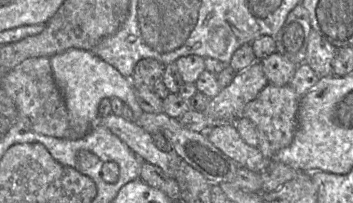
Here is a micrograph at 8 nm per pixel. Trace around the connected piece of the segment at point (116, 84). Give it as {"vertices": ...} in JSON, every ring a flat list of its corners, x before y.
{"vertices":[[72,48,50,57,54,80,60,89,68,112,68,138,78,140,90,132,98,121,99,103,104,98,119,98,133,112,134,123,144,113,137,102,132,79,128,79,112,65,102,60,92,51]]}

